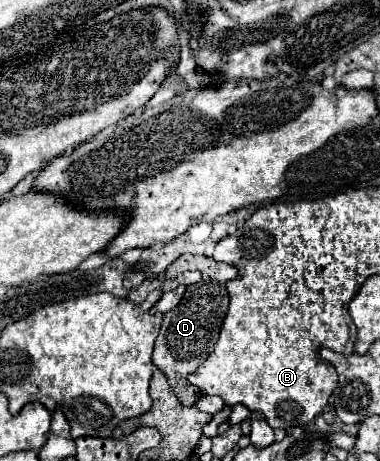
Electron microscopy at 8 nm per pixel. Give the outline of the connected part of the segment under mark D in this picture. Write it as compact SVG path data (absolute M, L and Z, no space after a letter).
M200 281L194 285L186 287L186 293L180 301L178 307L168 311L162 321L160 335L154 343L154 353L152 353L152 363L166 373L170 387L174 393L182 399L186 405L196 403L196 391L188 383L188 373L196 371L204 361L206 355L214 349L226 311L228 311L228 291L222 283L218 281Z

